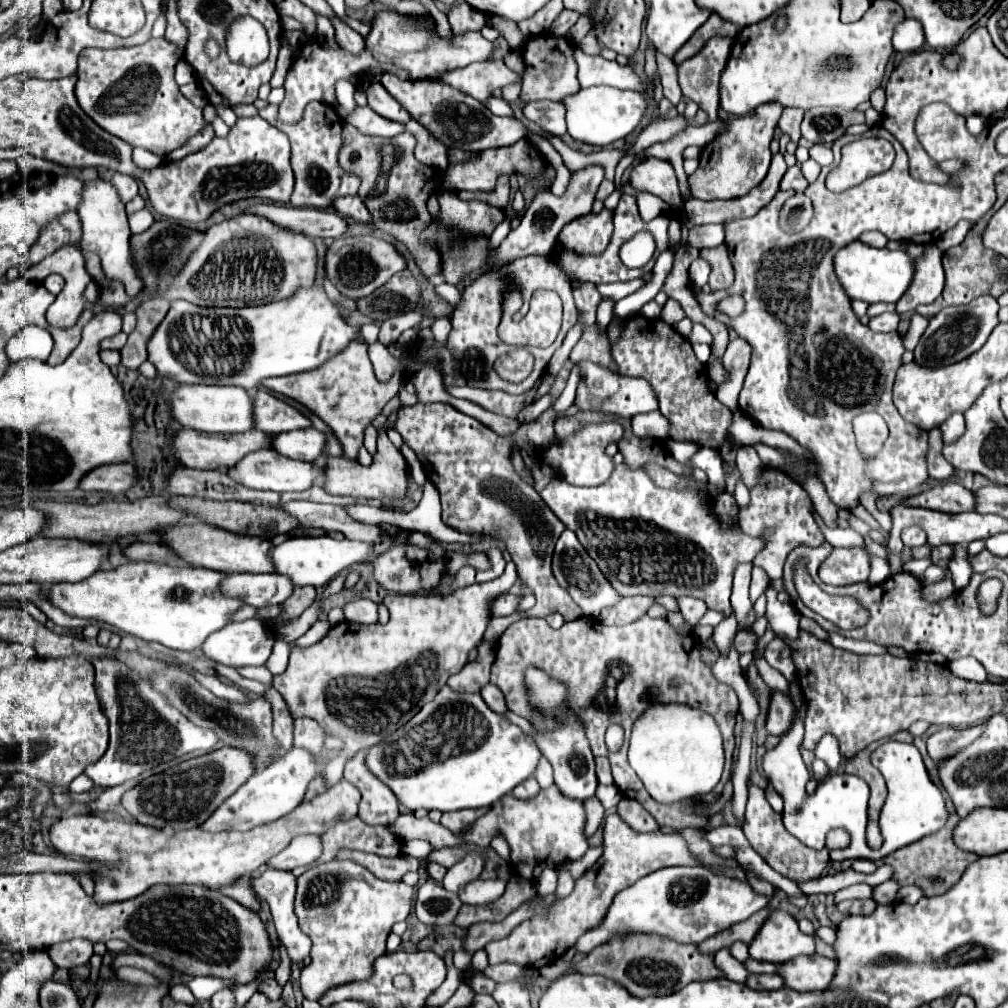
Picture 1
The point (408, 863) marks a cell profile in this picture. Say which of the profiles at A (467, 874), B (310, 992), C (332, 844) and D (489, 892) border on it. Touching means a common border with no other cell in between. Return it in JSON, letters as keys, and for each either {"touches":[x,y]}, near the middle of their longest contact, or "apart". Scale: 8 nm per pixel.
{"A":"apart","B":{"touches":[368,870]},"C":{"touches":[364,851]},"D":"apart"}

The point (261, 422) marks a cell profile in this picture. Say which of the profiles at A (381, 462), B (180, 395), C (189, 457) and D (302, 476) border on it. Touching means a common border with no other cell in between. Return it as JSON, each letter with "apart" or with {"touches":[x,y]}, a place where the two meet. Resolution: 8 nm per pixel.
{"A":"apart","B":{"touches":[253,410]},"C":{"touches":[264,431]},"D":"apart"}

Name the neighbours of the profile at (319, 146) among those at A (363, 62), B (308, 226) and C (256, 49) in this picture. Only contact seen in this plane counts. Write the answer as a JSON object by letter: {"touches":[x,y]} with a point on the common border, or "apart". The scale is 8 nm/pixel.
{"A":{"touches":[303,111]},"B":{"touches":[309,207]},"C":"apart"}

